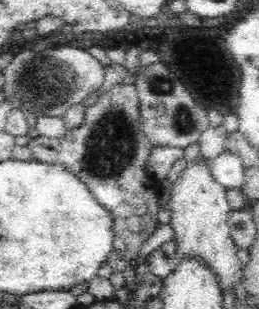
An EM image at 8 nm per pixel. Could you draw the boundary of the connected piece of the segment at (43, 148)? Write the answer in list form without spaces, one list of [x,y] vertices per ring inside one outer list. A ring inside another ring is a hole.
[[[132,79],[125,81],[123,84],[115,86],[109,92],[104,93],[99,101],[89,108],[84,110],[84,119],[82,123],[73,129],[67,130],[63,135],[49,138],[46,136],[39,136],[35,140],[31,140],[26,144],[30,150],[33,161],[41,163],[51,163],[63,165],[67,170],[79,176],[93,192],[95,200],[99,201],[109,212],[114,220],[114,248],[123,256],[123,258],[133,261],[140,255],[141,248],[145,240],[151,236],[152,232],[159,224],[159,200],[141,200],[141,190],[149,184],[149,174],[145,168],[145,162],[149,156],[149,151],[153,148],[140,135],[139,120],[139,100],[137,89],[133,84]],[[133,214],[143,216],[145,222],[142,232],[131,233],[125,225],[125,219]]]

